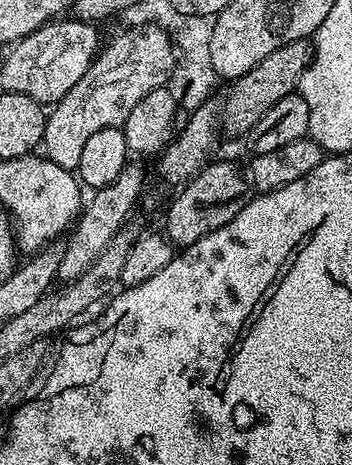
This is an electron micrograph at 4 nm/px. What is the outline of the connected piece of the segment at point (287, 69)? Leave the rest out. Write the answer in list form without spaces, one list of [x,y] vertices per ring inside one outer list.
[[[299,39],[290,41],[274,53],[269,53],[267,57],[262,57],[250,73],[242,73],[231,84],[228,96],[222,99],[222,131],[225,136],[240,135],[247,136],[254,125],[264,116],[277,101],[282,101],[282,97],[297,94],[300,86],[302,73],[307,69],[308,62],[311,61],[314,54],[314,47],[308,39]]]

